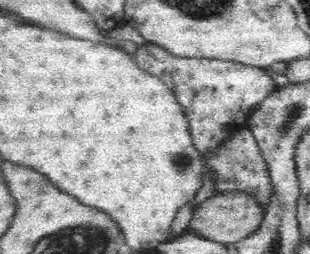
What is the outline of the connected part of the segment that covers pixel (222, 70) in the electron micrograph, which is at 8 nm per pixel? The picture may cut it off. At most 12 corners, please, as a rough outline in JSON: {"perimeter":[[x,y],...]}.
{"perimeter":[[151,42],[138,66],[174,91],[204,162],[174,235],[219,193],[208,160],[279,87],[266,69],[180,58]]}

